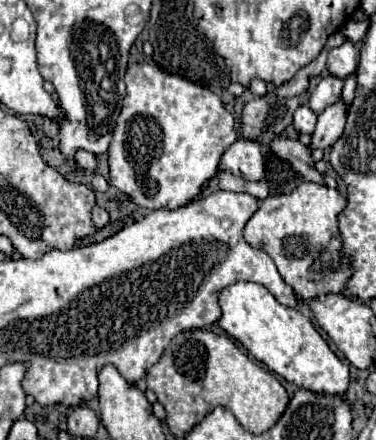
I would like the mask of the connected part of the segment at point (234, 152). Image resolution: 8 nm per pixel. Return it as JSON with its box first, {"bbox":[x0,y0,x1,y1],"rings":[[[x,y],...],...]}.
{"bbox":[199,136,265,198],"rings":[[[239,136],[221,156],[217,174],[203,186],[203,192],[199,198],[205,194],[217,190],[219,184],[219,174],[221,172],[231,172],[233,176],[239,176],[243,180],[263,180],[265,176],[265,160],[263,160],[263,146],[257,144],[255,140],[245,140]]]}

